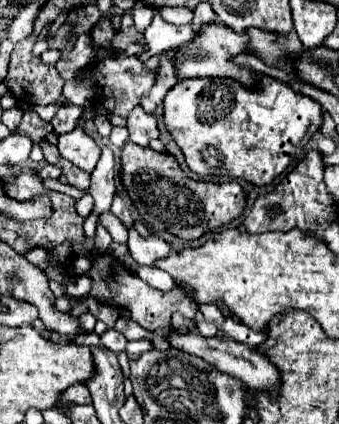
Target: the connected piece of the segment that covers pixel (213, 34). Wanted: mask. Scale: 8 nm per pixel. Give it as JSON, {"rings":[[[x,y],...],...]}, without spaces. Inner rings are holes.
{"rings":[[[207,24],[205,28],[201,28],[195,34],[191,44],[187,44],[185,48],[179,48],[177,62],[175,62],[177,74],[179,74],[179,78],[203,78],[203,76],[207,76],[207,78],[233,78],[245,86],[253,86],[255,84],[253,72],[249,68],[243,68],[243,66],[229,62],[231,56],[245,52],[245,46],[247,46],[247,36],[235,34],[231,28],[221,26],[221,24]]]}

